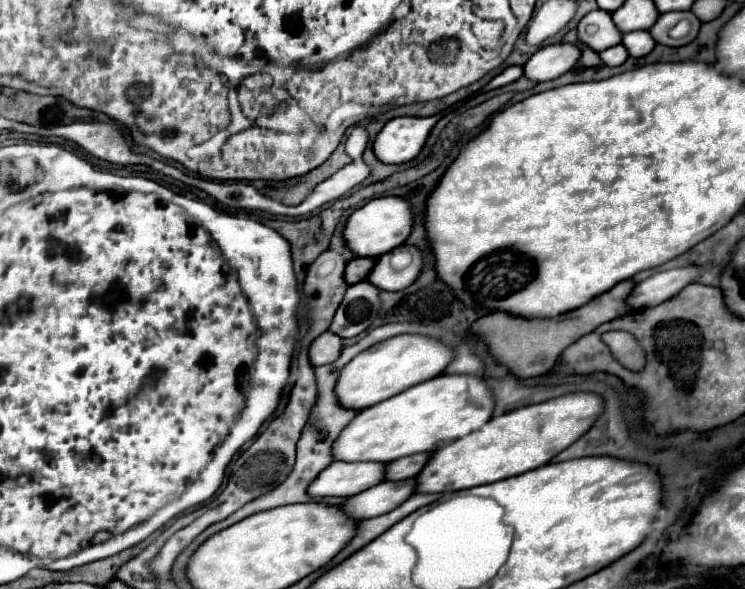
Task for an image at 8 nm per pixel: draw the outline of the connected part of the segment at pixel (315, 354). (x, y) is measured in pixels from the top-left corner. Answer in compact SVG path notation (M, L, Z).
M326 331L310 345L310 363L314 367L330 365L340 357L342 349L344 349L342 339L338 335L334 335L332 331Z

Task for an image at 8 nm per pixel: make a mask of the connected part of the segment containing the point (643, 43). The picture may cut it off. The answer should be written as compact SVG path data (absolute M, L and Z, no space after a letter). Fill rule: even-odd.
M632 31L632 33L624 35L622 45L628 47L630 57L644 57L654 49L656 41L652 39L652 35L648 31Z

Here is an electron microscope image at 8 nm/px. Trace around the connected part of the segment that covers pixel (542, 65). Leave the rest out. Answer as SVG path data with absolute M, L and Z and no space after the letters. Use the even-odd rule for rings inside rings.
M554 43L538 49L530 61L524 65L524 75L532 81L550 81L568 73L582 51L572 43Z

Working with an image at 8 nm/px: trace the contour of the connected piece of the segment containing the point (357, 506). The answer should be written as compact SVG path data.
M416 477L404 481L384 481L376 487L370 487L350 497L350 501L346 501L342 507L350 517L358 521L378 517L396 509L406 499L410 499L416 493L416 487L418 487Z

